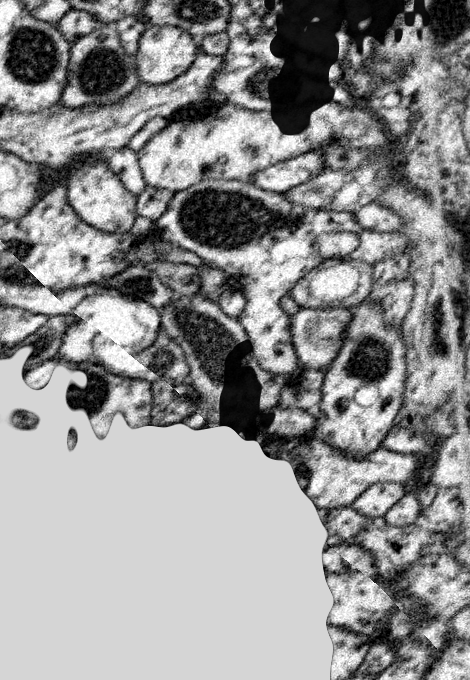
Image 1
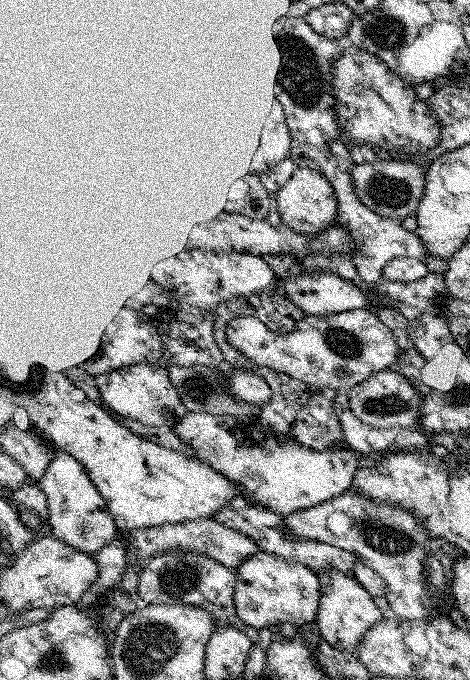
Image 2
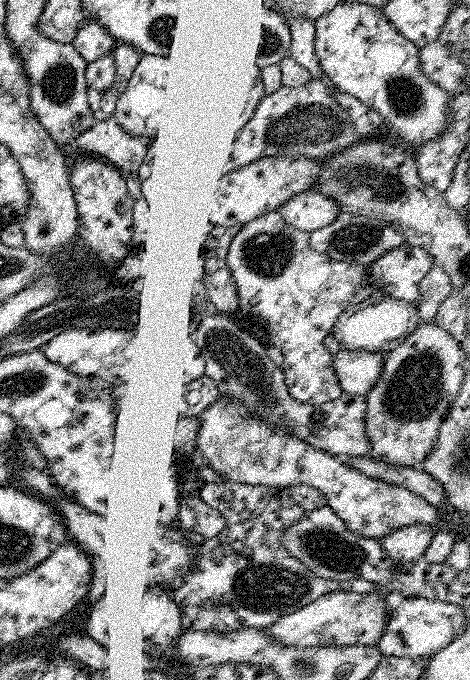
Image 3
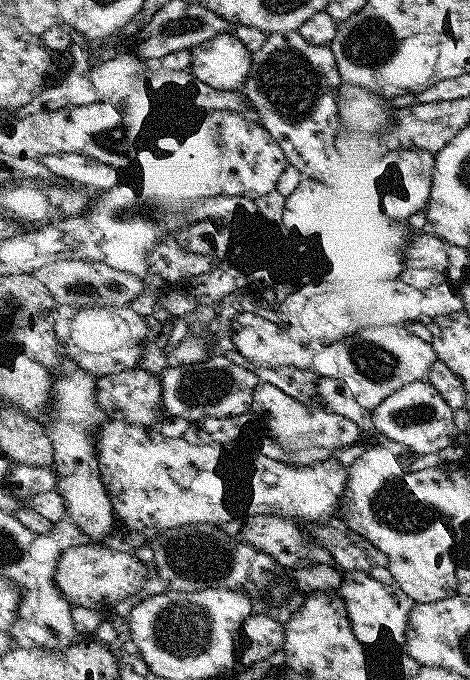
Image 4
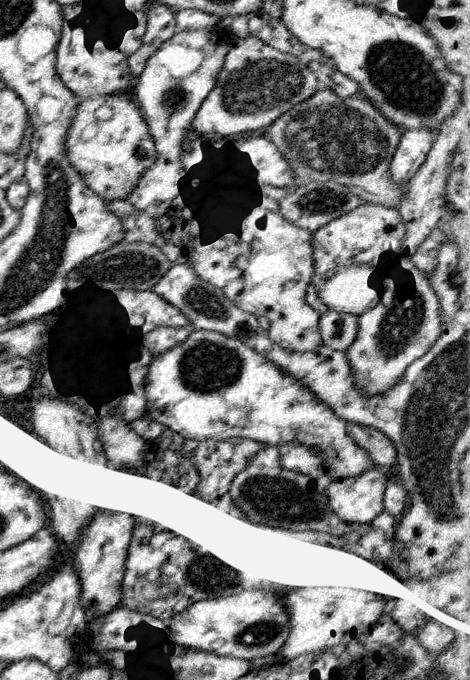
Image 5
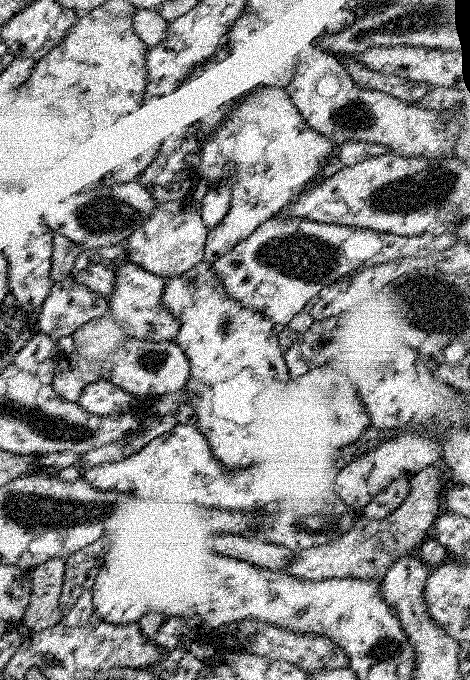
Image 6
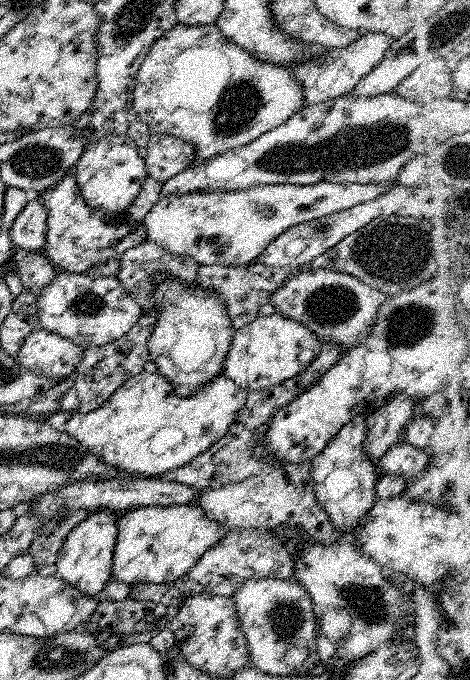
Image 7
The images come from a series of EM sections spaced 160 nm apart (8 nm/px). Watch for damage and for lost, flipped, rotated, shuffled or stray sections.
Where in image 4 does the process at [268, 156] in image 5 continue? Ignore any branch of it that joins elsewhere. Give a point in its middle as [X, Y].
[79, 169]

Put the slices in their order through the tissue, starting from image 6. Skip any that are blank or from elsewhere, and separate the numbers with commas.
6, 7, 2, 4, 1, 3, 5

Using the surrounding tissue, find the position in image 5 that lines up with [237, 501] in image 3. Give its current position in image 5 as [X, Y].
[210, 455]

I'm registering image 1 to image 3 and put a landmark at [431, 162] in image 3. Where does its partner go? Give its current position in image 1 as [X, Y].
[376, 118]

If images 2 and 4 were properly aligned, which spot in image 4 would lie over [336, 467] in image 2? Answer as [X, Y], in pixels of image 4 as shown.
[342, 452]

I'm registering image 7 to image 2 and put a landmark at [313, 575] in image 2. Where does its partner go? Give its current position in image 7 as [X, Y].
[111, 537]

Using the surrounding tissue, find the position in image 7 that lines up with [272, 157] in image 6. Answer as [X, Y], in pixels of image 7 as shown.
[218, 99]

